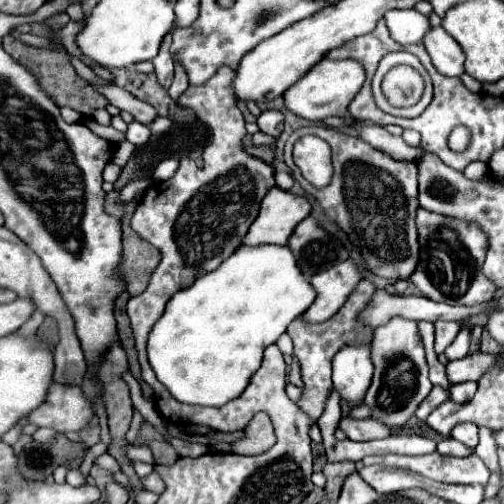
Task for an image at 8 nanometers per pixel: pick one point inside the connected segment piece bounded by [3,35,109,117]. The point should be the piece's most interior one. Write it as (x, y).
(52, 68)

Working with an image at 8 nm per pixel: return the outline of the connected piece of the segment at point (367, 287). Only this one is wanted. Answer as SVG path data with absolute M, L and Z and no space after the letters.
M363 279L357 285L357 289L349 295L347 303L331 319L327 319L323 323L305 323L303 317L297 317L287 329L289 337L293 337L293 345L295 345L293 355L297 357L299 365L301 365L301 379L303 379L303 395L297 401L297 405L313 421L317 421L321 417L327 397L331 395L331 359L333 359L333 355L347 345L371 343L371 329L363 329L363 325L359 325L359 321L355 321L355 317L359 317L359 309L363 309L363 305L367 305L367 301L371 301L371 293L375 293L373 283Z

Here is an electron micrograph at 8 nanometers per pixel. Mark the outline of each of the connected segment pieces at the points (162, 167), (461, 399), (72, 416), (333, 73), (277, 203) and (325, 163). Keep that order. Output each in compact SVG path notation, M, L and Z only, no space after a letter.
M163 159L163 161L157 165L157 169L153 170L153 179L157 179L157 181L171 179L171 177L175 175L177 167L179 167L179 161L177 161L177 159Z
M457 383L457 385L451 385L451 401L455 403L467 403L473 399L477 391L477 383Z
M53 383L47 401L27 419L37 427L51 427L57 433L69 433L85 429L93 415L93 403L85 397L81 387L65 387Z
M323 59L307 75L303 75L291 89L285 91L285 105L295 115L309 121L323 121L325 117L349 117L347 105L363 87L365 69L355 59Z
M273 187L259 209L257 219L253 221L249 233L243 237L243 245L287 245L295 225L309 217L311 203L303 195L283 191Z
M301 137L293 149L295 165L301 169L303 177L315 187L325 187L331 181L331 149L319 137Z

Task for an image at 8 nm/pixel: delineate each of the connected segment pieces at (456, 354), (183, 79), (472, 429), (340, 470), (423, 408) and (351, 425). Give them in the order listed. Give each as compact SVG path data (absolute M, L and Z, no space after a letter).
M463 327L461 333L455 337L455 341L445 349L445 355L453 359L463 359L469 353L469 343L471 343L471 329Z
M175 63L175 79L173 79L173 85L169 87L169 95L173 101L177 101L185 91L187 91L189 83L187 83L187 73L183 73L183 67Z
M459 423L455 429L453 429L453 433L451 433L451 437L453 439L457 439L457 441L461 441L463 445L467 445L471 451L475 451L475 445L479 443L479 429L477 429L477 425L473 425L473 423Z
M351 461L339 463L327 462L325 464L323 468L323 475L327 477L327 487L325 487L325 491L327 491L327 497L329 497L331 501L337 501L345 477L349 477L351 473L355 473L355 463L351 463Z
M435 385L435 387L431 389L431 393L427 395L427 399L423 399L423 405L419 405L419 409L415 411L417 419L425 421L425 419L427 419L427 415L429 415L429 413L431 413L435 407L439 407L439 405L441 405L445 399L447 399L447 391L445 391L443 387Z
M341 419L341 425L339 425L347 437L351 441L371 441L371 439L383 439L383 437L389 437L391 431L387 429L387 425L383 425L381 421L375 421L375 419Z

